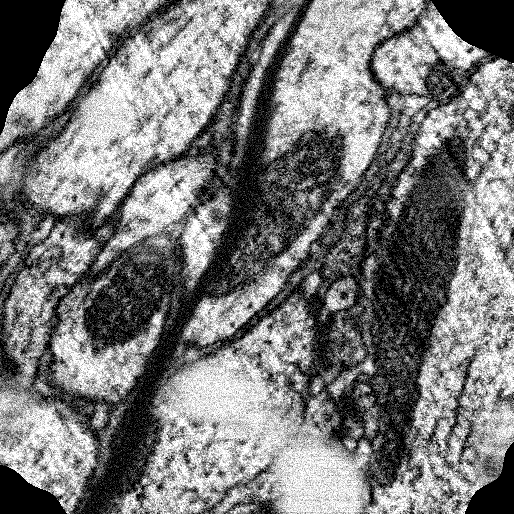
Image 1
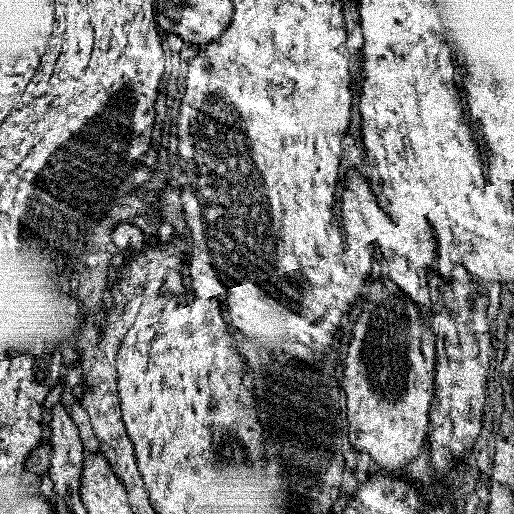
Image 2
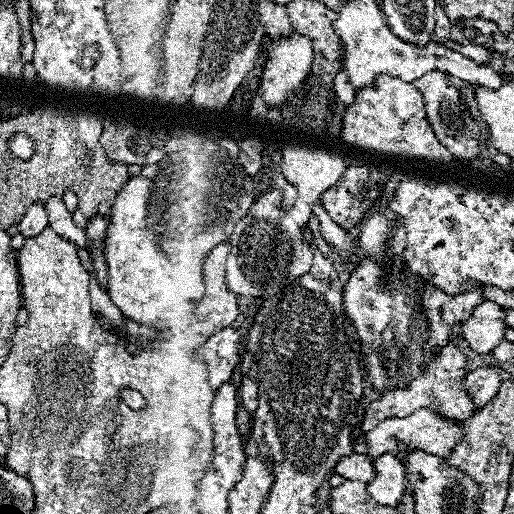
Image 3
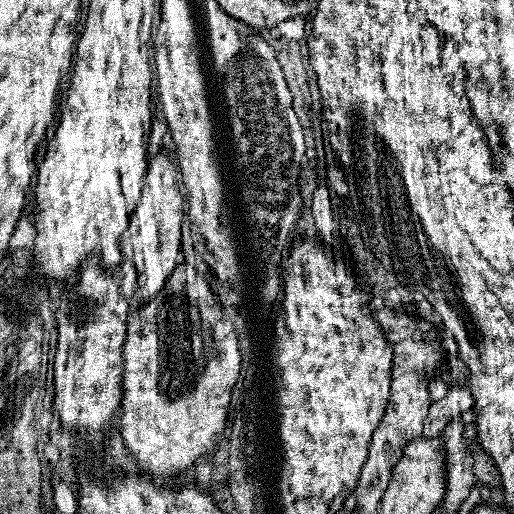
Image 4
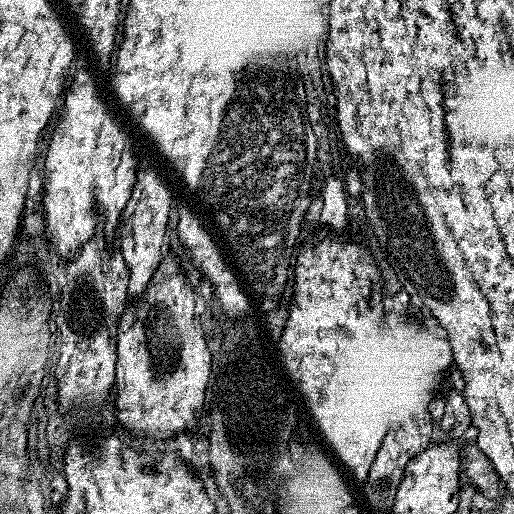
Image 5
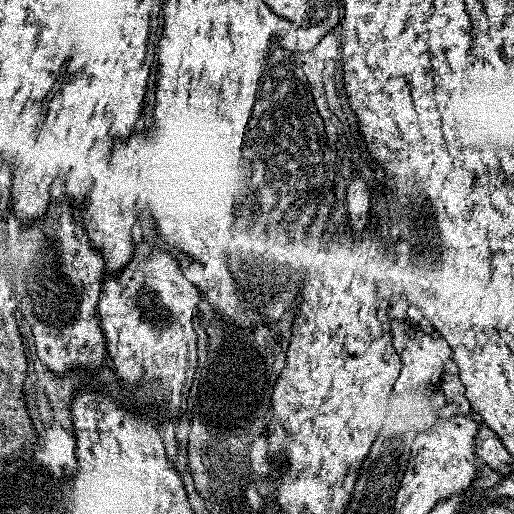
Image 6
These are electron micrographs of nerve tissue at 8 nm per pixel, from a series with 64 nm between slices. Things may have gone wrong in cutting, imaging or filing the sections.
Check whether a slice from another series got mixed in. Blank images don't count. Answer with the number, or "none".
3

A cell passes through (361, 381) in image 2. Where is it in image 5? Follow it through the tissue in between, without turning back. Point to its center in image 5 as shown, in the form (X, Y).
(159, 361)

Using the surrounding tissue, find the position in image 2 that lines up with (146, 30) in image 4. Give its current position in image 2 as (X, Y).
(363, 45)

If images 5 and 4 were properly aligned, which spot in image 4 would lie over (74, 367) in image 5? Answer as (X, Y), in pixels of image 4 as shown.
(73, 363)

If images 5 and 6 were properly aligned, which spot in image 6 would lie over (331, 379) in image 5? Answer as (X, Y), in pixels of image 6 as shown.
(334, 389)

